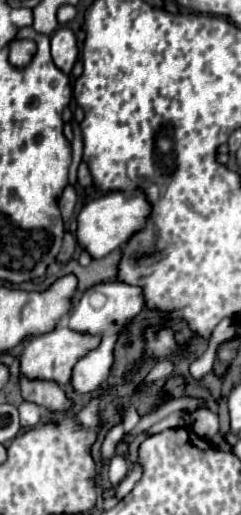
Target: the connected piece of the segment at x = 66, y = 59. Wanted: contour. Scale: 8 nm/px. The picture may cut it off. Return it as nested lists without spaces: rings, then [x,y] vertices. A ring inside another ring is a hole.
[[[59,28],[51,34],[51,56],[53,62],[69,74],[73,64],[80,56],[80,49],[77,44],[76,35],[69,28]]]

